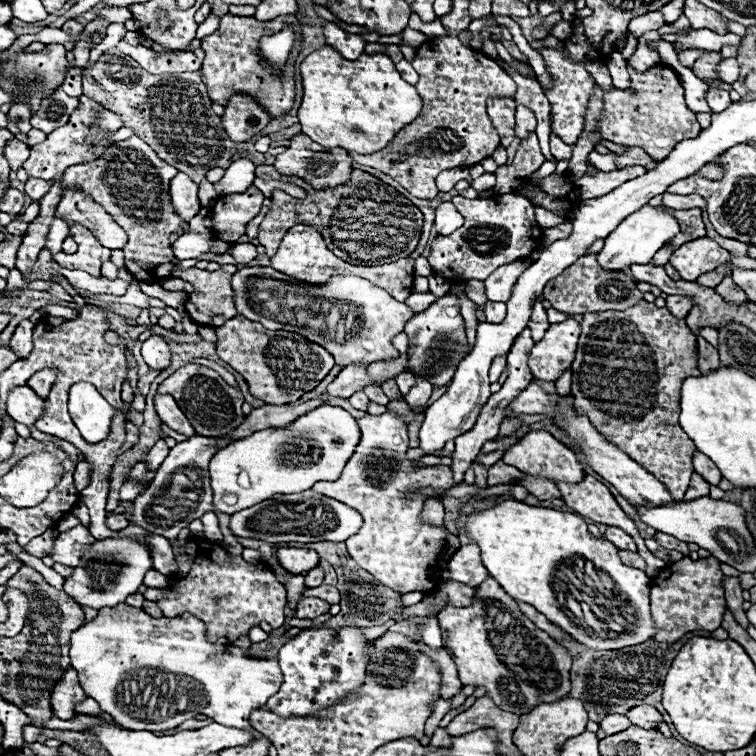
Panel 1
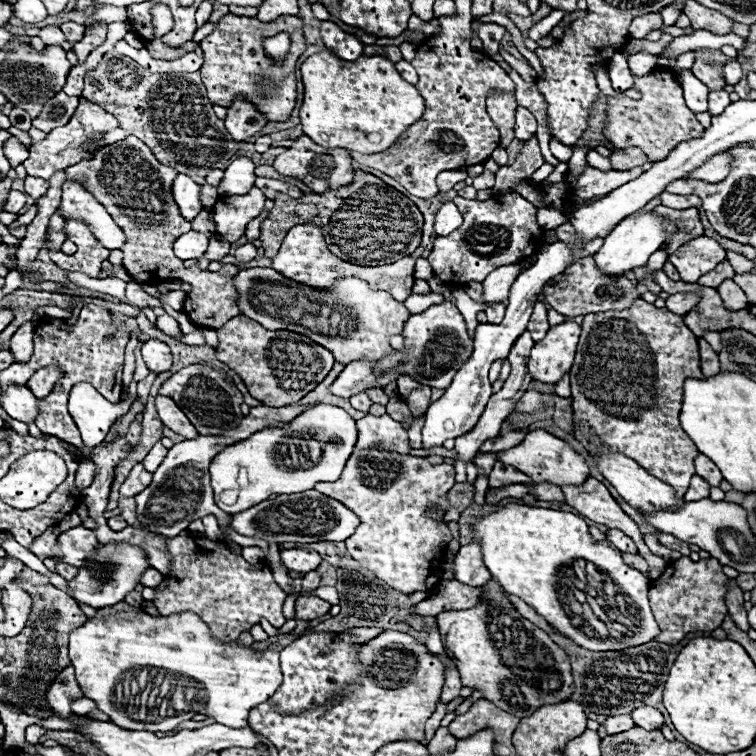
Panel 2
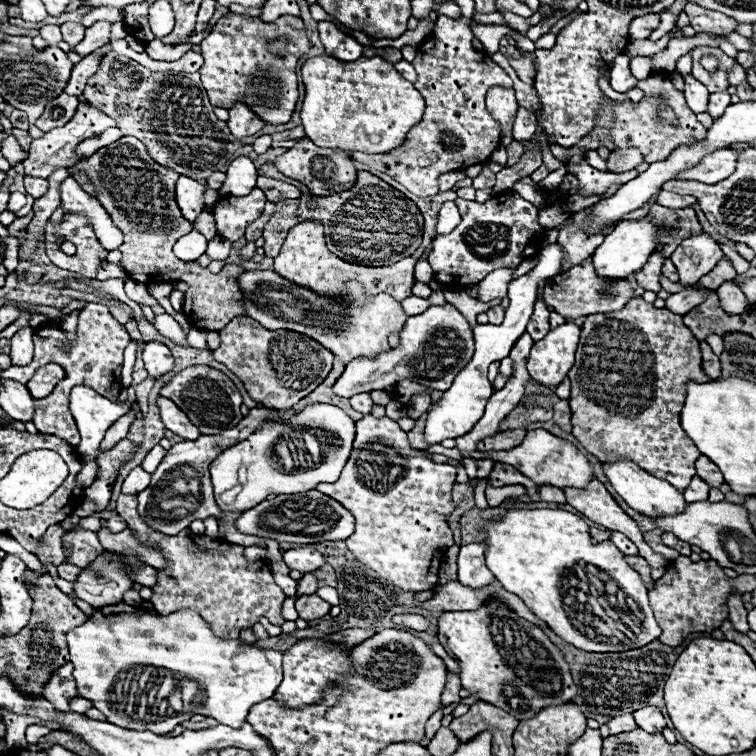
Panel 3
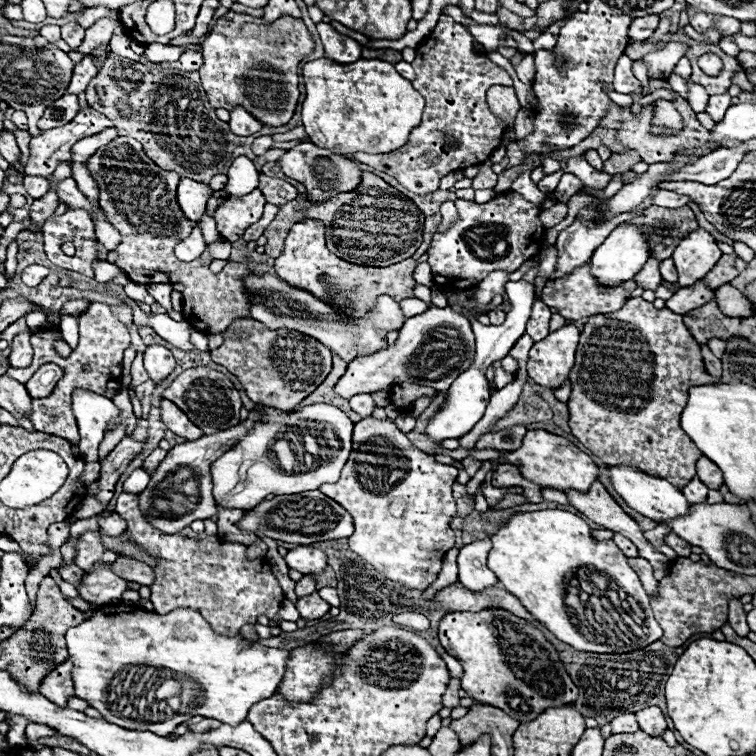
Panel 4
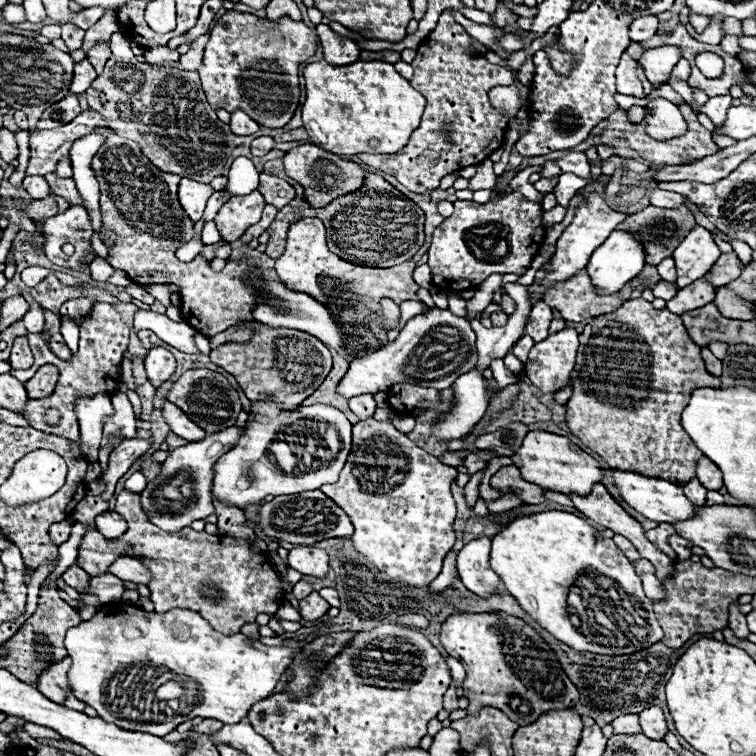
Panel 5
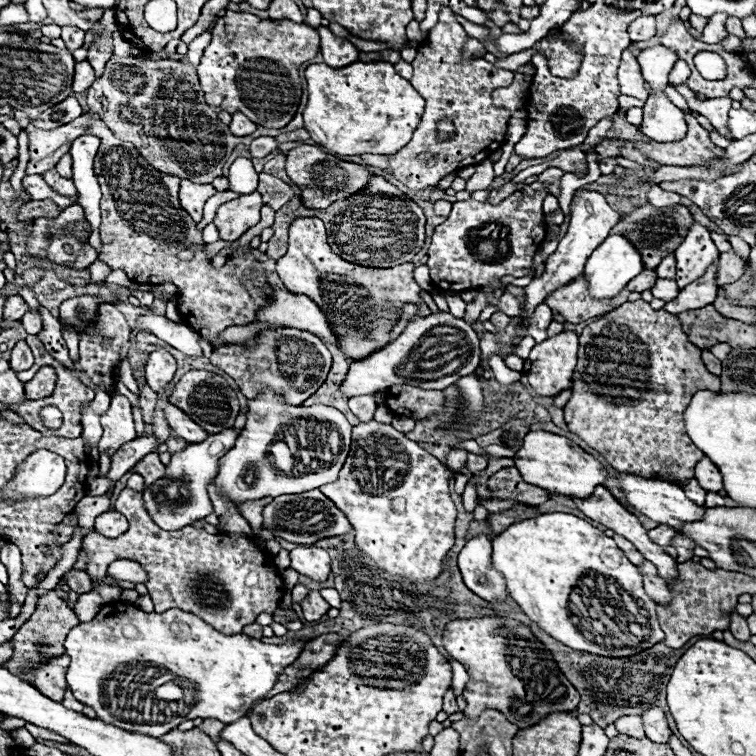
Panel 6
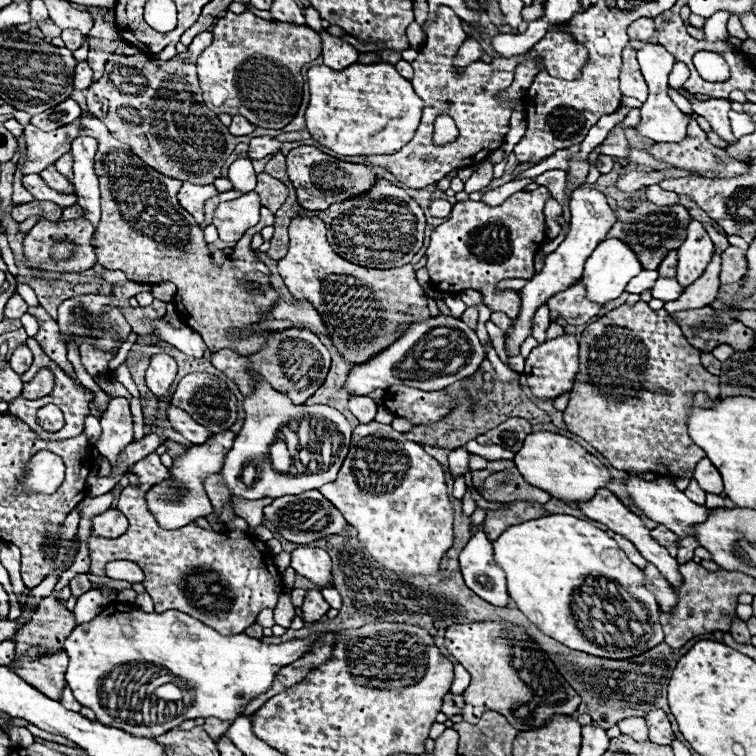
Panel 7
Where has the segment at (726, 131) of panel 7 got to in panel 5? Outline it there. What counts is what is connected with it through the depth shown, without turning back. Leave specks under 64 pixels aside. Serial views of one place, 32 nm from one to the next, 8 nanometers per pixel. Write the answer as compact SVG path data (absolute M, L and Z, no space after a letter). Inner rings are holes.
M669 79L668 84L677 92L680 94L680 96L684 99L684 101L693 107L694 101L692 100L692 92L691 88L688 85L686 81L682 80L675 80L675 79ZM726 94L726 96L712 96L704 106L702 106L702 110L700 112L704 112L716 126L718 124L722 124L722 120L726 120L726 112L728 112L728 108L730 108L730 102L732 102L732 98Z

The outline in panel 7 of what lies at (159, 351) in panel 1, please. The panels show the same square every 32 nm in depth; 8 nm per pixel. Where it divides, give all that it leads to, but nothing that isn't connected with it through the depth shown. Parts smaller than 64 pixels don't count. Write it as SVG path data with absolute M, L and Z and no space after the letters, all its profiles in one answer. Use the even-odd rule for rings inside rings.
M154 354L146 370L146 384L158 398L170 398L168 388L176 376L176 362L168 354Z

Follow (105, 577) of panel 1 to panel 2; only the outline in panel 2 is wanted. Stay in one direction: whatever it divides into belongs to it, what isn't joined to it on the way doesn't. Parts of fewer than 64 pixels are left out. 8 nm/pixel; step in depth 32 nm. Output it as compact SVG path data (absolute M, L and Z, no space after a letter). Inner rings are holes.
M126 542L98 544L96 550L84 562L84 566L78 568L76 576L72 580L68 580L68 594L74 600L88 604L96 610L114 606L118 602L124 602L126 594L136 590L136 586L140 584L140 576L144 574L146 568L150 568L150 564L140 546L132 546Z

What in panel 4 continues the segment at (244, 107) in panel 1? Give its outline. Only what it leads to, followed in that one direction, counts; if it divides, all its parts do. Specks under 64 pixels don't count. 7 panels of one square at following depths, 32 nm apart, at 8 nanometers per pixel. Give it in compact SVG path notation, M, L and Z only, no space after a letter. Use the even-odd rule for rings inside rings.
M236 106L234 110L230 110L230 122L228 124L230 124L232 134L236 134L236 136L252 136L264 126L260 120L256 120L242 106Z

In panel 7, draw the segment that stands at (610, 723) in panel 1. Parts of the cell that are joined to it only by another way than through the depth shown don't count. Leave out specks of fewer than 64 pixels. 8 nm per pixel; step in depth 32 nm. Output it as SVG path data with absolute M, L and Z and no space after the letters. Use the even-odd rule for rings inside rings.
M624 718L618 722L618 728L622 734L626 736L634 736L634 740L648 740L648 732L646 732L646 722L642 718Z

